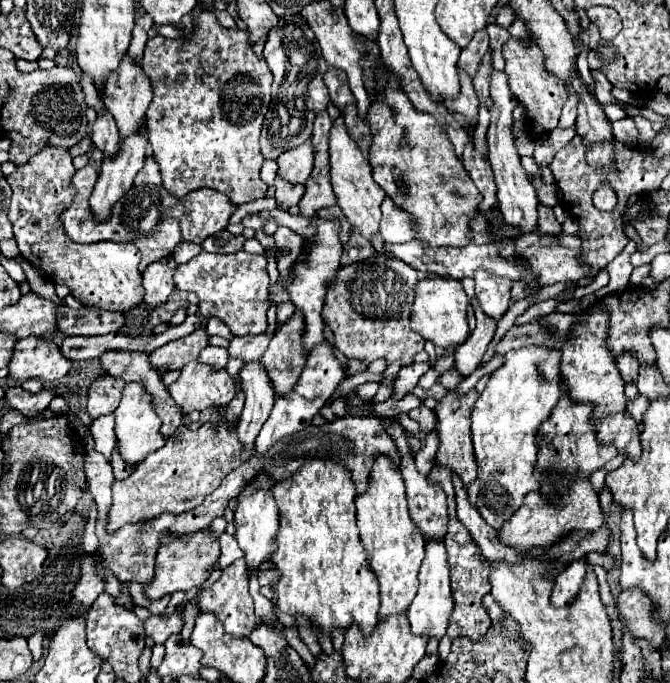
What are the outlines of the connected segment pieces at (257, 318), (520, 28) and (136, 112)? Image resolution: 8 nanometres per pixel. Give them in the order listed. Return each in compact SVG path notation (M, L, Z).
M238 250L234 254L202 252L186 264L180 264L174 274L178 290L188 290L198 296L198 310L204 318L220 318L234 336L260 334L268 328L266 312L270 278L266 272L266 256Z
M517 15L514 16L512 24L509 28L509 32L512 36L522 40L523 42L528 41L526 37L526 28L524 21L522 20L522 18L518 17Z
M124 54L120 70L108 76L104 90L104 106L116 118L122 138L126 138L132 132L144 130L150 100L150 78L144 74L142 66L132 66L132 62L128 62L128 54Z

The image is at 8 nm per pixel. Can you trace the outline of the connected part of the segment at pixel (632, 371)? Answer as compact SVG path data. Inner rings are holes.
M624 350L624 354L620 354L616 364L618 364L618 370L620 370L624 382L636 382L638 368L640 368L636 354L632 354L630 350Z

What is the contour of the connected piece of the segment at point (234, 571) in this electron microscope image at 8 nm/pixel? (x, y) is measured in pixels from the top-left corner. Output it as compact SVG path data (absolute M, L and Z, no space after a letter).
M244 558L232 562L228 568L224 568L220 580L200 592L198 608L212 612L220 622L224 622L226 632L232 636L248 636L252 632L252 624L256 618L254 618L254 602L252 602L252 596L248 594L248 578L246 578Z

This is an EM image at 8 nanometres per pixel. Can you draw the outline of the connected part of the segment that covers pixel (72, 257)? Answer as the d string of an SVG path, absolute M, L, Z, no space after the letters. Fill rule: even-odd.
M44 148L24 166L16 166L16 172L8 176L8 184L12 186L8 218L14 224L14 238L20 254L32 266L40 268L54 284L66 284L72 296L84 306L126 312L142 304L144 296L142 274L138 272L140 250L132 244L116 242L76 244L66 236L60 222L60 210L72 204L76 196L76 188L72 186L74 172L76 168L70 152L60 148Z

